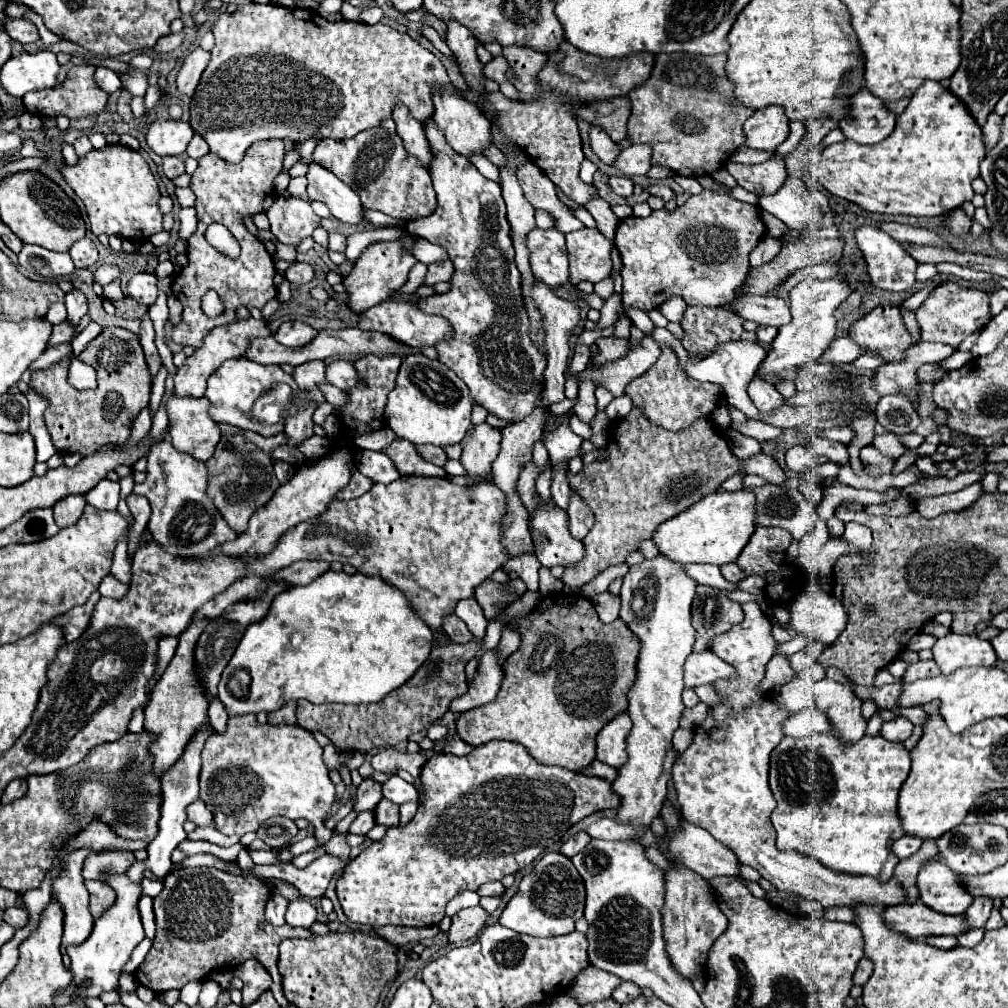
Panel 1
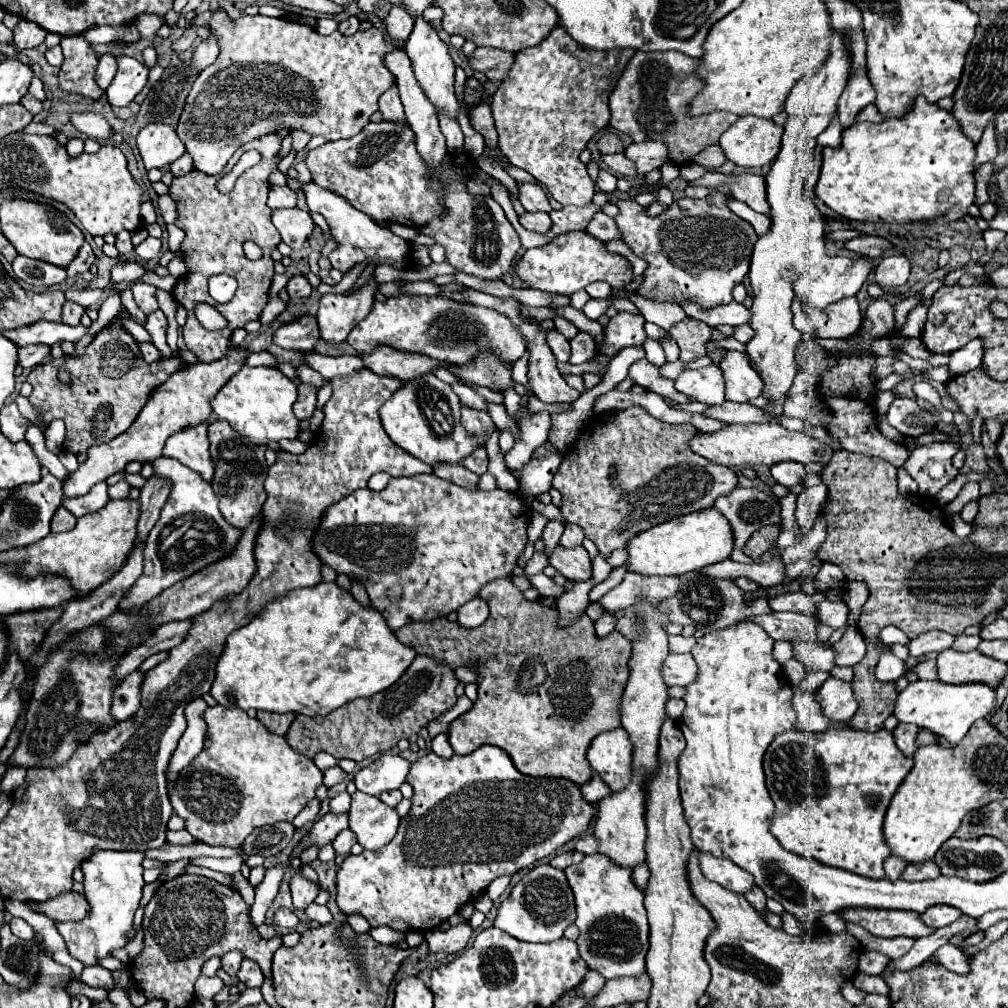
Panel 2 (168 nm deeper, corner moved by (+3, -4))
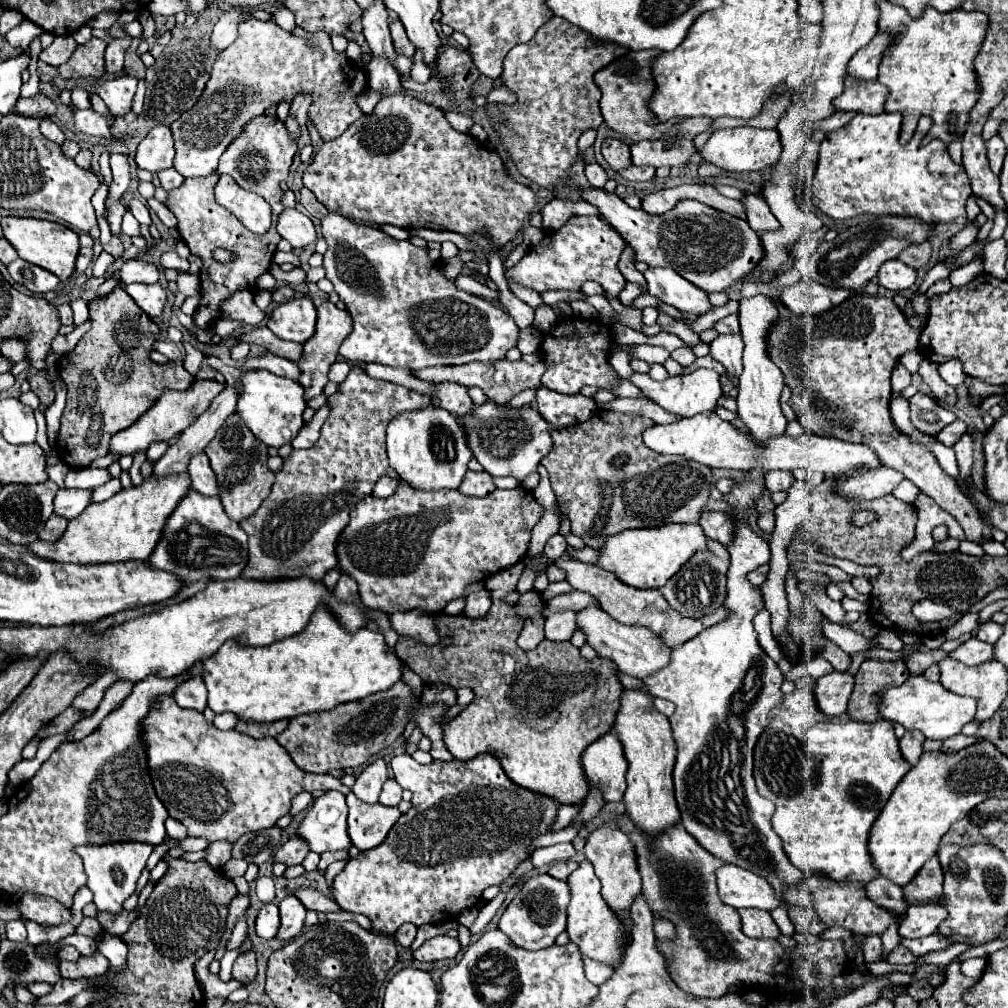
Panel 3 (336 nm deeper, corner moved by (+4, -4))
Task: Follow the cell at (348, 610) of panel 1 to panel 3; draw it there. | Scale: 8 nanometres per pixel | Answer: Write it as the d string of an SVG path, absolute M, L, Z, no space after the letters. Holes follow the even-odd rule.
M318 607L306 629L284 641L276 641L266 647L238 647L238 643L228 641L212 659L204 663L202 679L208 687L208 707L214 713L234 713L240 721L272 723L306 713L330 711L340 703L358 701L372 693L388 691L396 681L400 681L400 667L400 659L394 653L388 653L380 633L370 629L348 633L338 621L334 621L334 615L326 607Z

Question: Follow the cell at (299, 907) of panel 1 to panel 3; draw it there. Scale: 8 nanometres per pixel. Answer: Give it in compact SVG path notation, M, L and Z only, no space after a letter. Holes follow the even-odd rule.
M268 903L262 905L256 917L256 935L262 939L272 939L278 933L278 905Z

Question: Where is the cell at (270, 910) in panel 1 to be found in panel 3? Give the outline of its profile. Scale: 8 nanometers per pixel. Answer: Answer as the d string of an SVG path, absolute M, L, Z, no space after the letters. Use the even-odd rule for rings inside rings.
M246 951L236 959L232 969L232 979L240 981L242 985L248 985L250 981L254 981L254 977L256 977L256 953Z

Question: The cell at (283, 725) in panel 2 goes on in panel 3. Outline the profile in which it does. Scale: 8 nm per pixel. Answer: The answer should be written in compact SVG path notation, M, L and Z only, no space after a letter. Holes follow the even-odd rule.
M278 721L278 723L238 723L234 729L240 731L240 733L246 733L250 737L266 737L266 735L276 737L286 725L288 725L288 721Z

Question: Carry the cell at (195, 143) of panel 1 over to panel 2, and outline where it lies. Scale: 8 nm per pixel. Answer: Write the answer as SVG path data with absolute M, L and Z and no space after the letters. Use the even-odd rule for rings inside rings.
M185 153L181 159L177 159L177 161L171 165L171 171L173 171L175 177L181 177L181 175L193 171L193 159L191 159L191 155Z

